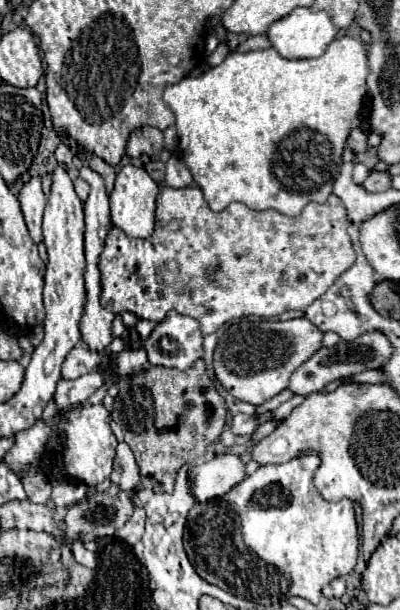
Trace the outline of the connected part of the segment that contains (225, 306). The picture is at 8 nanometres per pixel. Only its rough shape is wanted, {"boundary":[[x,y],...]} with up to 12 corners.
{"boundary":[[164,186],[112,226],[100,304],[202,334],[304,310],[354,264],[334,194],[298,216]]}

